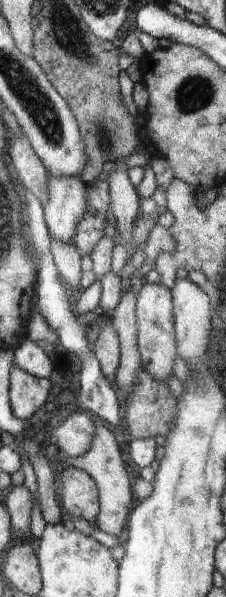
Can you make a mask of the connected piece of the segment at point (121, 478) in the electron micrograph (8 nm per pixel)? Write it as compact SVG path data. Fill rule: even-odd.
M93 422L93 424L95 432L91 439L90 449L82 455L82 459L68 459L68 465L74 465L74 468L85 471L96 482L99 491L99 514L94 521L95 525L104 533L122 538L128 516L136 505L130 486L131 469L125 462L124 447L116 442L114 433L109 431L105 424L98 422Z

